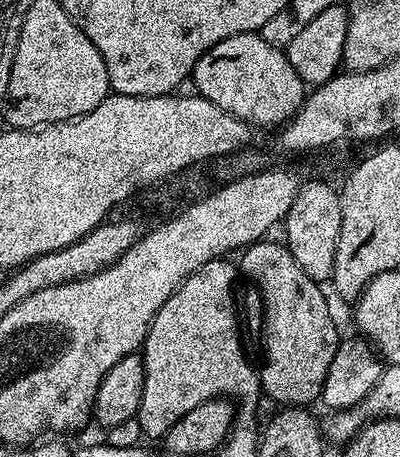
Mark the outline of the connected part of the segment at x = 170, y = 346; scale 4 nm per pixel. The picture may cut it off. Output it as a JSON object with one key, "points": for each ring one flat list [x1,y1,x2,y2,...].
{"points":[[216,258,207,264,203,264,197,269,193,275,179,287,163,304,163,308,159,308,159,312,155,316,155,320,149,325,149,335,145,337,145,345,143,347,143,357,145,364,145,379,143,380,143,398,137,409,136,418,141,422,142,435,160,439,171,428,171,424,175,424,175,420,179,420,187,412,191,412,191,408,195,408,199,404,203,404,212,398,227,398,236,403,235,422,238,427,249,430,253,426,253,421,257,418,257,401,262,401,263,391,261,388,261,380,258,371,253,370,251,363,245,359,245,350,241,347,241,334,237,331,237,310,233,307,233,281,239,278,239,270,236,265,233,266,229,260,225,258]]}

